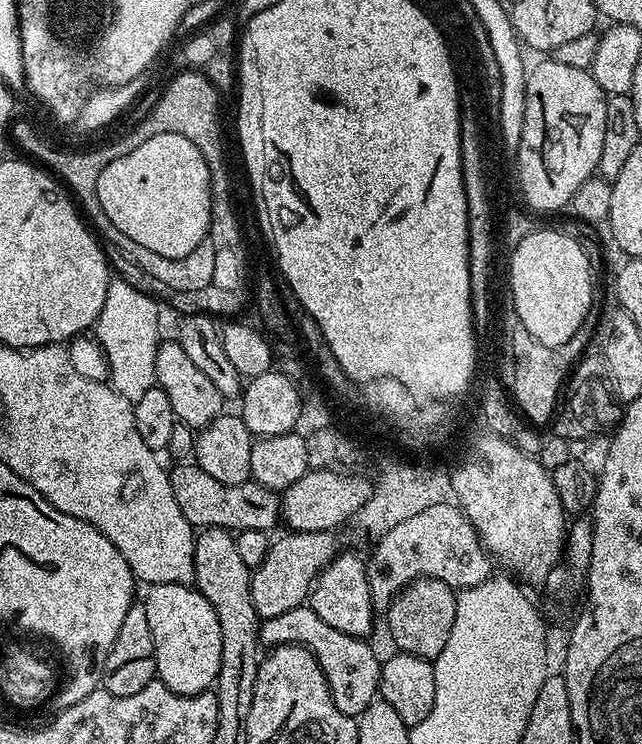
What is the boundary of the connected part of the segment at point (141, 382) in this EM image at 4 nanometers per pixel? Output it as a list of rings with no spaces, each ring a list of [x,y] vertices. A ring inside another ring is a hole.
[[[113,279],[106,290],[106,302],[102,304],[102,314],[98,314],[94,325],[96,340],[104,347],[104,356],[108,359],[108,376],[113,390],[122,394],[122,398],[135,402],[146,394],[146,390],[157,387],[155,360],[162,336],[160,336],[160,308],[153,297],[146,292],[140,292],[134,286],[130,286],[125,280]]]

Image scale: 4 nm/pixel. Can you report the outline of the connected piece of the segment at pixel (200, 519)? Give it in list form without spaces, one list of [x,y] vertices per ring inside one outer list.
[[[180,462],[169,471],[170,490],[174,490],[174,502],[178,502],[178,510],[182,510],[186,522],[190,522],[193,529],[203,530],[205,528],[227,528],[229,530],[262,530],[268,532],[282,520],[282,500],[277,493],[272,492],[266,486],[255,482],[239,484],[238,486],[226,486],[226,482],[217,482],[210,478],[206,470],[202,470],[195,462]]]

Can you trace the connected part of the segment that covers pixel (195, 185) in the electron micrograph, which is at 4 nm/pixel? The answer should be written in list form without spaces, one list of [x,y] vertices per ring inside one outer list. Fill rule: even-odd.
[[[154,134],[142,146],[114,158],[98,174],[98,202],[126,238],[162,254],[182,258],[205,243],[211,226],[211,176],[203,156],[182,134]]]

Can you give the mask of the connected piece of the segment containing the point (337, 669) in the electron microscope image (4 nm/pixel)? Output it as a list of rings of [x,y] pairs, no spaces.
[[[310,607],[286,610],[286,614],[264,620],[260,625],[260,643],[264,646],[301,644],[307,648],[326,678],[328,689],[334,698],[334,706],[338,706],[342,714],[359,718],[362,710],[366,710],[366,706],[370,706],[370,702],[377,699],[380,691],[381,657],[376,657],[376,652],[368,645],[367,639],[334,630],[334,626],[322,622],[322,618],[318,618],[318,614],[314,614]]]

